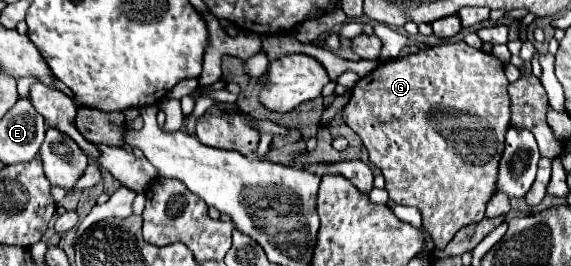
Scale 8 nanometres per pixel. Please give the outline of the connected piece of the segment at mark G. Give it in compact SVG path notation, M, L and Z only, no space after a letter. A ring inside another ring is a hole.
M464 41L458 43L448 43L448 45L438 45L438 47L428 47L422 49L418 53L410 53L406 57L400 59L392 59L392 61L382 61L372 73L368 73L366 77L362 77L350 95L350 101L344 105L342 109L342 117L344 121L354 129L354 133L362 139L364 147L370 153L370 161L382 171L382 175L386 177L386 191L390 195L390 199L398 205L412 205L418 207L422 213L422 223L426 227L426 231L432 235L432 241L436 245L436 249L444 249L448 245L448 241L456 235L458 229L462 229L464 225L470 223L478 223L484 219L484 209L486 209L486 201L496 193L496 171L498 171L498 161L502 157L504 151L504 135L510 127L510 97L506 93L508 87L508 79L504 75L504 65L490 53L484 53L480 49L474 49L470 45L466 45Z

